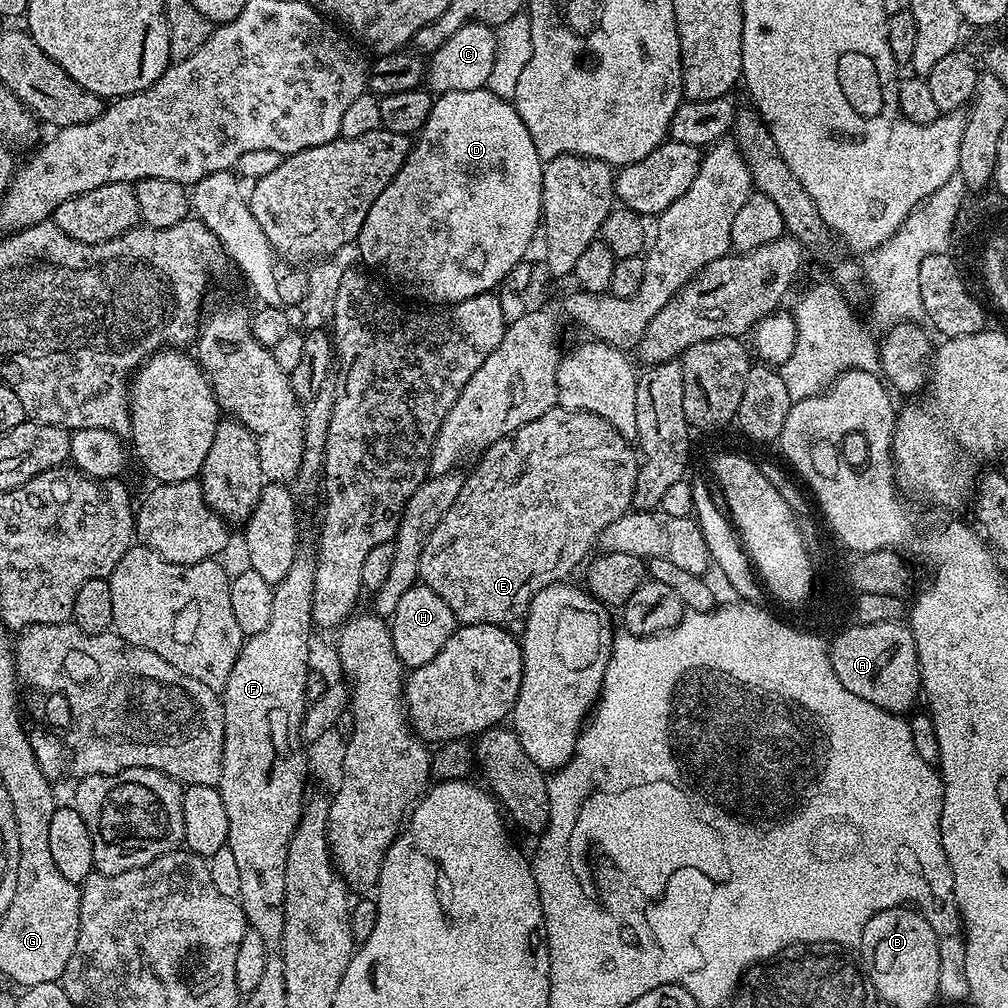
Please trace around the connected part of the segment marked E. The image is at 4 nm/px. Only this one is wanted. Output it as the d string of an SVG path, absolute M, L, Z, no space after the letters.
M557 406L546 410L546 414L542 414L542 418L534 418L534 422L522 426L512 435L504 436L498 442L491 444L484 449L479 460L480 465L472 473L470 471L467 473L464 489L462 494L458 494L454 506L450 506L450 510L444 512L442 522L438 522L438 526L434 526L426 546L422 550L419 579L427 588L434 590L434 594L438 594L438 598L442 598L442 602L446 602L446 606L450 606L450 610L454 610L457 621L461 625L498 624L512 626L516 619L517 623L527 613L529 602L543 588L567 581L571 577L568 575L580 563L583 565L589 559L588 551L591 550L592 544L594 548L600 535L606 530L606 526L610 526L612 522L618 522L618 518L622 518L632 508L634 482L640 469L638 452L626 437L618 434L618 430L614 430L614 426L610 426L610 422L598 418L598 414L575 412Z

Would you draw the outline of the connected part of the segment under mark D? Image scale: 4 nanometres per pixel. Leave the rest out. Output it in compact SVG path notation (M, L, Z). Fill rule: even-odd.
M487 86L478 89L477 92L445 92L442 98L433 103L432 112L421 126L418 139L413 143L412 150L408 153L408 160L402 166L402 170L398 170L398 174L392 179L390 186L386 186L386 190L382 190L382 194L378 194L374 206L370 206L370 214L366 214L366 222L362 222L358 241L361 258L369 264L367 267L373 273L381 272L381 274L376 273L381 277L393 276L397 286L406 295L413 296L416 299L413 301L423 302L428 306L457 304L466 298L474 298L483 292L499 289L507 281L510 270L514 270L514 266L518 266L518 262L529 255L528 247L531 246L535 236L537 239L538 229L542 224L544 164L534 146L534 138L530 138L530 130L526 130L526 122L522 122L515 103L498 98L498 94L491 92Z

